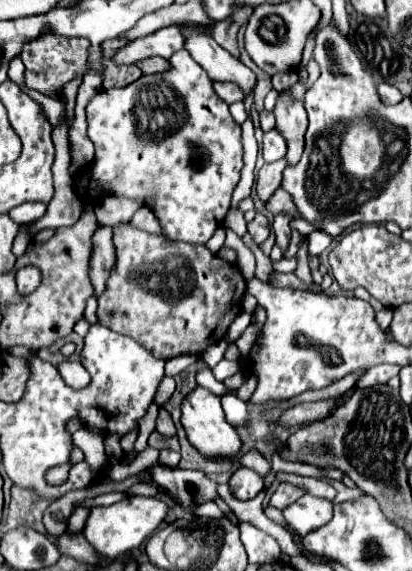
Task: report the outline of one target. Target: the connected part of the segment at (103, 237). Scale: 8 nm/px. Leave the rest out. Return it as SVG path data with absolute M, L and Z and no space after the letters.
M97 226L93 234L93 252L91 252L91 264L89 264L89 278L97 296L101 296L105 290L109 272L115 268L113 262L115 262L113 230L109 226Z

